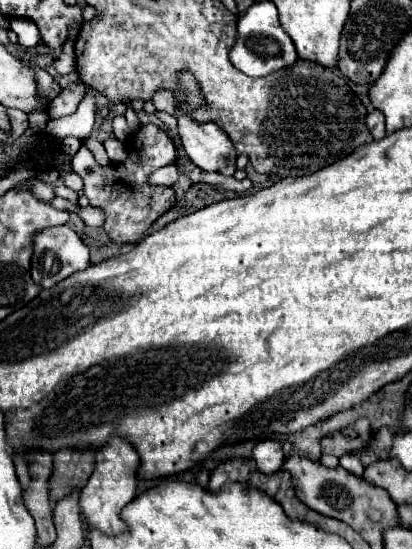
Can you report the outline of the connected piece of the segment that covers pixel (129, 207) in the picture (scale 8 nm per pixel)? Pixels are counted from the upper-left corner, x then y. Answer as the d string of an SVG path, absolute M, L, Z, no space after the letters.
M143 124L125 140L125 148L127 160L109 166L99 166L93 154L87 148L81 148L73 156L73 170L85 182L85 196L89 198L89 204L105 208L107 220L103 228L107 236L117 244L135 244L143 240L151 224L171 208L171 188L151 186L149 176L161 166L175 162L175 146L163 128L155 124Z

